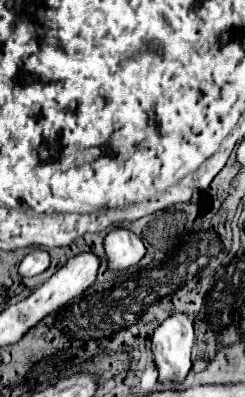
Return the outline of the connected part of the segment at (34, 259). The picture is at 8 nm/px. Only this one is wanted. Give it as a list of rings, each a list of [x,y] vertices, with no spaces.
[[[32,247],[30,253],[20,261],[18,271],[22,277],[34,277],[44,269],[48,269],[48,265],[50,265],[50,255],[40,247]]]

